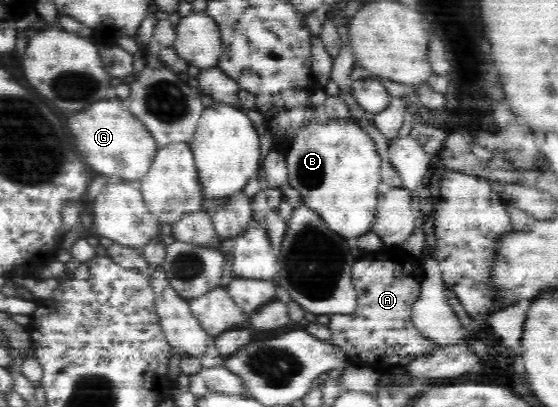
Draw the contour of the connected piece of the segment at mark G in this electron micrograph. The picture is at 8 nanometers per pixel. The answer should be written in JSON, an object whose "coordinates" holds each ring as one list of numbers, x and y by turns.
{"coordinates":[[119,99,97,101,89,109,71,115,67,125,75,139,75,150,89,171,113,175,113,179,139,182,149,172,159,148,145,124,133,117]]}

